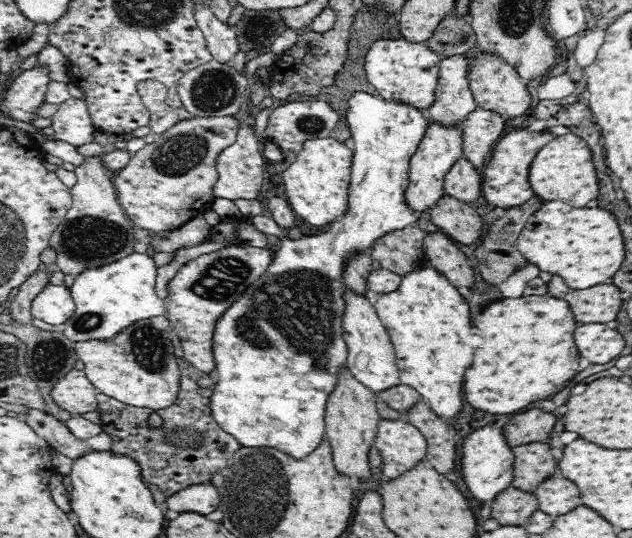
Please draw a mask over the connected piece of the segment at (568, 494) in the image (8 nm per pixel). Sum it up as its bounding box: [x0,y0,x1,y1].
[536,479,582,519]

